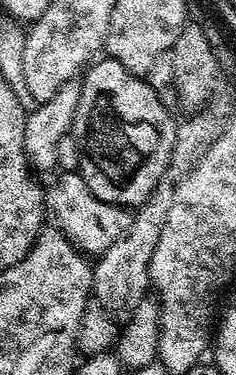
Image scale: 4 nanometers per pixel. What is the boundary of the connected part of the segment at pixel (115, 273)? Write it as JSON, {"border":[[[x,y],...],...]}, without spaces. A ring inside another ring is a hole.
{"border":[[[189,114],[185,123],[181,122],[177,126],[172,160],[162,181],[143,205],[135,208],[126,237],[122,237],[122,241],[114,241],[114,245],[110,245],[110,249],[106,249],[106,253],[95,260],[92,268],[92,293],[88,296],[84,316],[80,319],[80,332],[76,334],[76,345],[81,356],[105,354],[119,340],[121,331],[132,320],[134,309],[138,309],[140,302],[149,294],[150,257],[154,257],[162,225],[166,225],[166,213],[170,213],[170,201],[174,201],[175,184],[191,169],[200,152],[218,131],[218,123],[206,114]]]}

